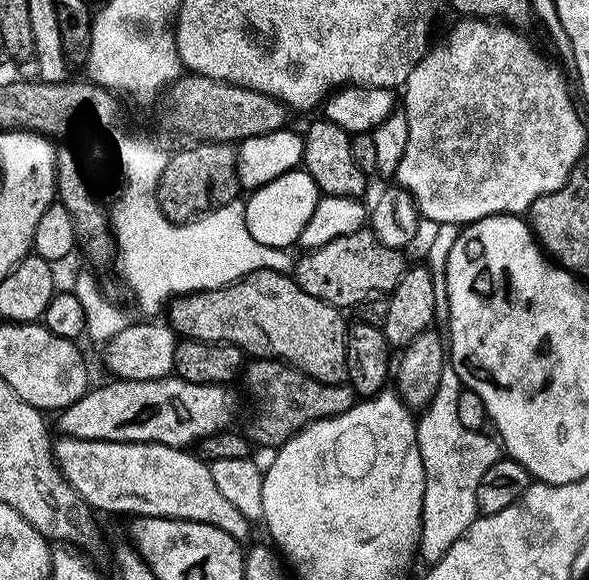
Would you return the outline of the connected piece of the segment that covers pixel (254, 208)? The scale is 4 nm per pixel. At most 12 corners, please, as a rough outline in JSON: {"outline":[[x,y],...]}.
{"outline":[[295,169],[244,203],[258,243],[291,248],[322,196]]}

